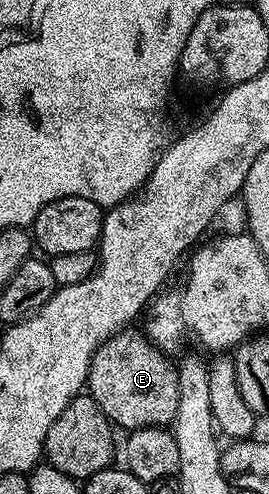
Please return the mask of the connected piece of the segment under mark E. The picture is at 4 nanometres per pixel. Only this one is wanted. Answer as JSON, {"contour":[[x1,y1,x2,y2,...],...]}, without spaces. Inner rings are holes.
{"contour":[[124,329,94,353,88,370,87,394,102,409,108,422,125,432,143,427,167,428,178,409,178,370,168,368,169,356,139,330]]}

